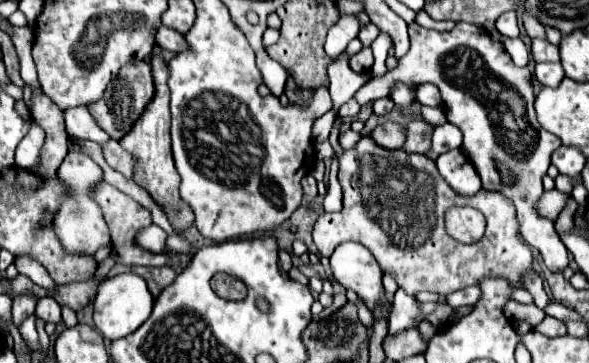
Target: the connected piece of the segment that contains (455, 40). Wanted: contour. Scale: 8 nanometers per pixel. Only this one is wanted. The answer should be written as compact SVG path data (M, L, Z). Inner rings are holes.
M413 22L409 24L409 38L411 38L411 48L399 60L397 68L389 70L381 78L371 78L365 86L361 86L361 90L355 94L357 102L367 104L377 98L389 96L391 86L399 80L407 84L425 84L425 82L435 84L441 90L447 120L463 132L463 148L469 152L469 158L481 176L483 188L499 190L509 200L513 200L521 238L531 248L539 250L545 266L551 272L563 272L569 264L567 248L557 236L553 222L541 218L535 210L535 202L543 194L541 178L551 164L551 154L561 146L561 140L555 134L541 128L541 124L535 118L535 94L531 70L527 66L524 68L515 66L501 42L491 40L491 36L483 28L467 22L459 22L451 32L427 30L417 22ZM493 86L503 86L503 90L497 90ZM493 160L499 162L503 160L505 164L511 166L509 170L517 178L513 186L505 186L501 182Z

